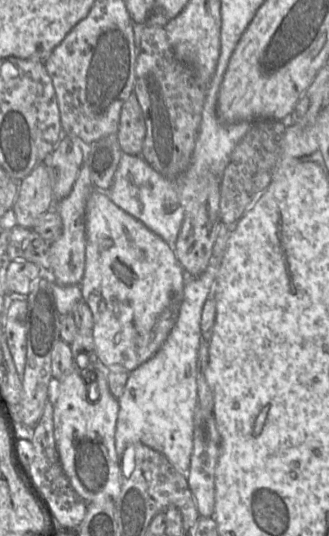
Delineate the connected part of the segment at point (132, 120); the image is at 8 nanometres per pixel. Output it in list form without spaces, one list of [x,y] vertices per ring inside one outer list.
[[[133,91],[124,101],[120,112],[117,138],[122,152],[140,155],[145,131],[143,113]]]

